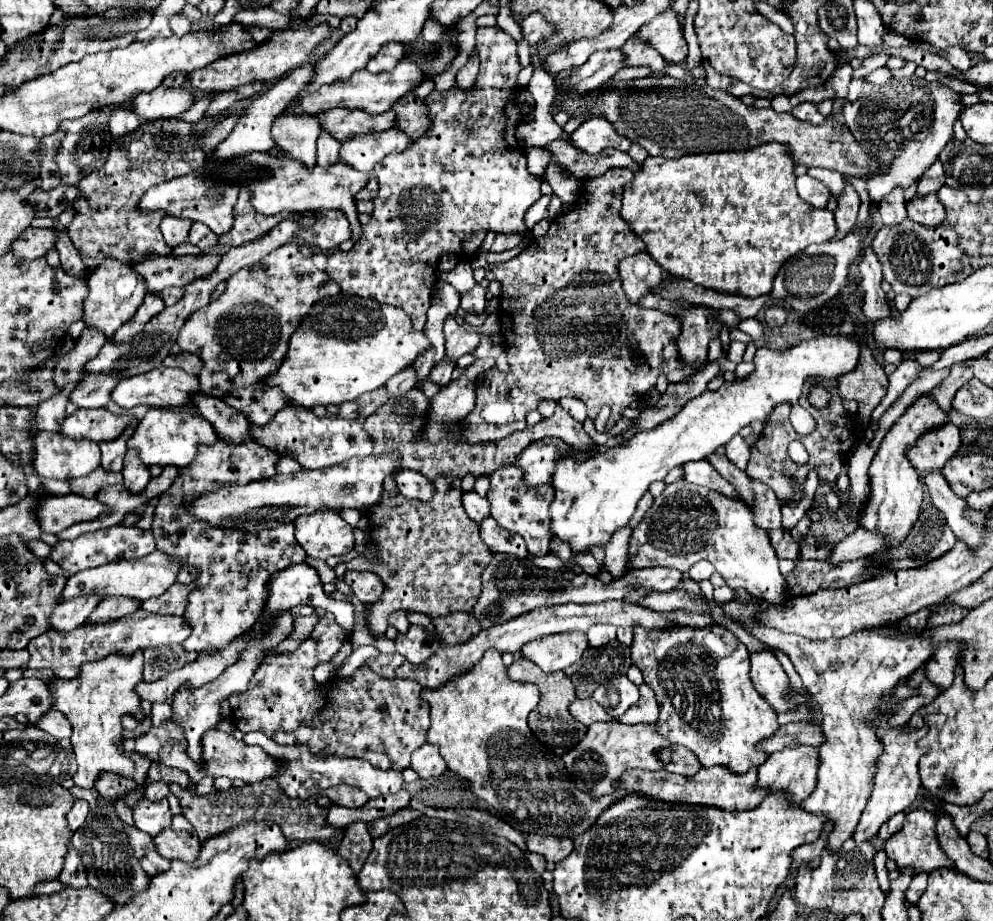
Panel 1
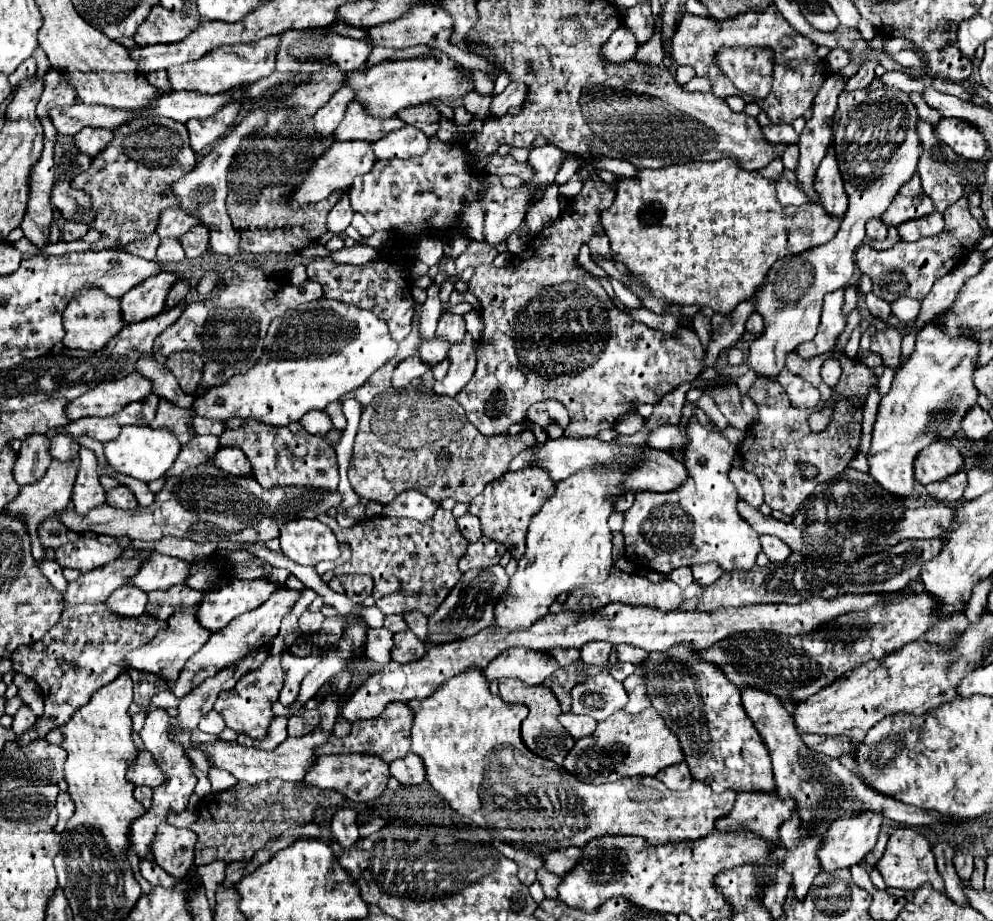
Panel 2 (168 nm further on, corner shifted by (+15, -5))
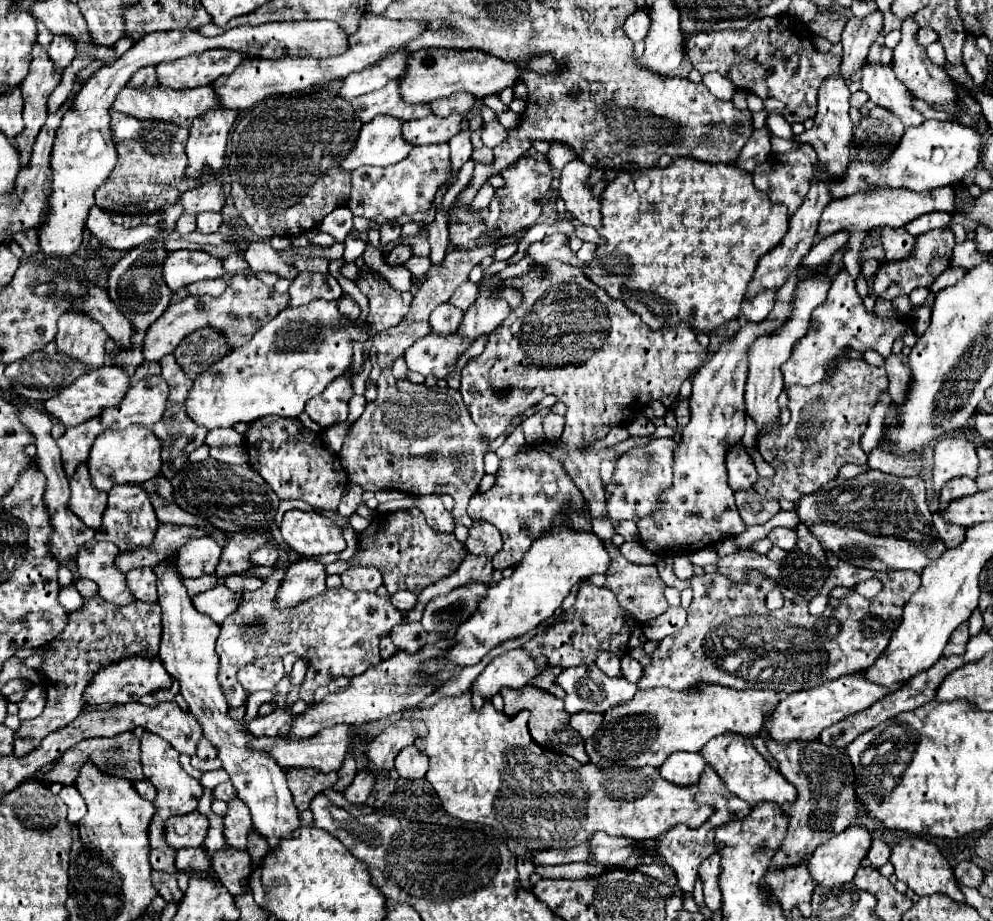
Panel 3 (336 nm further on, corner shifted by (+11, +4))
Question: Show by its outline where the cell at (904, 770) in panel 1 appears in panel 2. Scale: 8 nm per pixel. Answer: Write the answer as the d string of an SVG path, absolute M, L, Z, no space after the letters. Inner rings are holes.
M873 811L869 815L847 815L845 819L835 819L817 853L821 867L835 871L859 863L865 853L875 847L881 823L881 815L873 815Z

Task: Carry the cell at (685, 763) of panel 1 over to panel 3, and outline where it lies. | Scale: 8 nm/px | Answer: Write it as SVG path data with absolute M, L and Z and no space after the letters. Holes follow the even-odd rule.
M677 752L677 754L671 754L659 766L659 774L667 782L675 782L677 786L691 786L699 782L703 768L705 768L705 760L701 758L701 754Z

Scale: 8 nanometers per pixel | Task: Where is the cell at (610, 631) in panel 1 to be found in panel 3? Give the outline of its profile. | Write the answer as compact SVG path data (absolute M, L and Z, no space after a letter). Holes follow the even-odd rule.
M599 652L597 654L597 660L595 660L597 668L601 668L607 676L621 676L621 670L619 670L619 658L613 656L613 652Z

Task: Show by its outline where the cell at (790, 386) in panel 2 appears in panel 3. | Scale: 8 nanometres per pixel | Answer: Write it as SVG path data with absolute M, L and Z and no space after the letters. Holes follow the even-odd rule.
M843 268L837 278L831 282L829 296L825 304L821 304L811 314L811 326L807 334L793 346L791 358L783 366L785 376L785 388L789 386L813 386L815 383L825 382L833 368L837 368L837 360L845 358L849 350L865 352L875 350L883 358L891 354L893 342L897 338L903 338L907 334L907 326L911 324L911 318L881 318L873 312L865 312L863 300L855 290L855 280L849 276L849 272Z

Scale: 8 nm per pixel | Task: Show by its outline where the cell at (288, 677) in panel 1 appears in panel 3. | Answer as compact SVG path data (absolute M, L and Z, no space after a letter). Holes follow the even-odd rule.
M261 658L241 668L237 680L249 690L269 690L283 678L283 660L281 658Z

